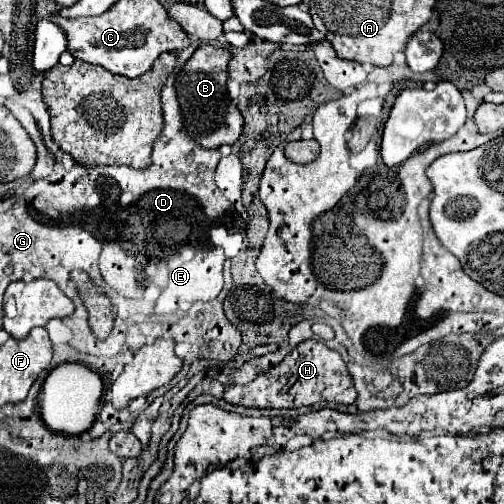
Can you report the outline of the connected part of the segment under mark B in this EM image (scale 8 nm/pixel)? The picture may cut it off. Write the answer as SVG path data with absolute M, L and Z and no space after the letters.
M203 44L195 50L191 60L177 74L175 88L179 94L187 130L203 148L219 148L223 144L235 144L243 132L243 116L227 94L229 62L231 62L229 50Z

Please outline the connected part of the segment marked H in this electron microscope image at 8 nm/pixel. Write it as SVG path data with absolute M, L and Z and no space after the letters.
M305 340L297 344L281 364L265 374L259 374L251 384L225 386L221 398L247 408L299 408L317 404L321 400L335 404L353 404L357 398L357 390L339 352L327 348L323 342Z

